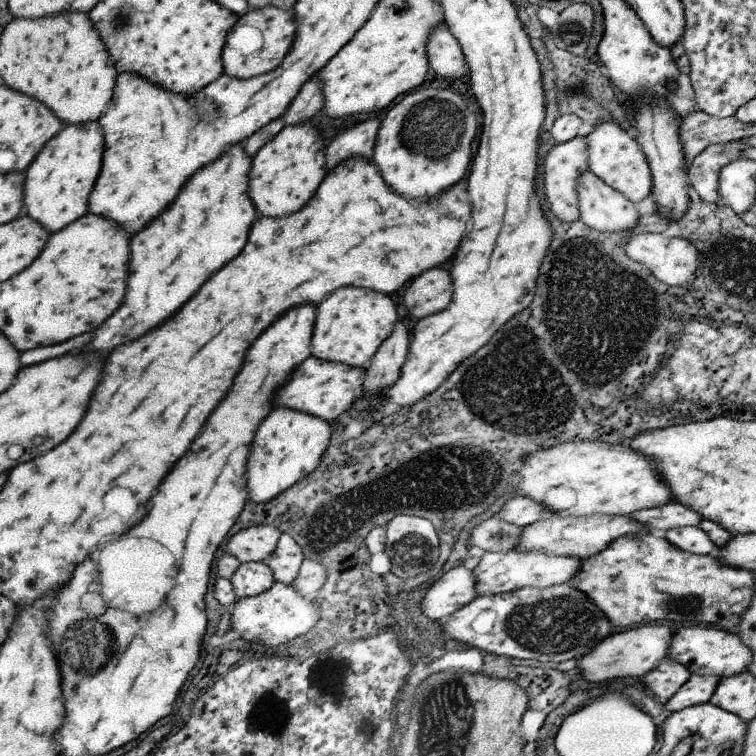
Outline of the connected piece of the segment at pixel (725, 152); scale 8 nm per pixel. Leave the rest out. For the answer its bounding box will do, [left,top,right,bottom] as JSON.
[687,140,749,206]

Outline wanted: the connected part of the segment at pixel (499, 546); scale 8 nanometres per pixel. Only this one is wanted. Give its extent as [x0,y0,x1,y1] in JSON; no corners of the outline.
[469,518,523,552]

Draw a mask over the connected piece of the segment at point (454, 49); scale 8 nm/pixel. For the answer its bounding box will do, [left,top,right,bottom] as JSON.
[429,26,467,80]

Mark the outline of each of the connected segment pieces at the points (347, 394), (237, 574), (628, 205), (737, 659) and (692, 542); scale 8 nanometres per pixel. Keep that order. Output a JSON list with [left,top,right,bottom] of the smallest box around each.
[[279,356,365,422],[229,562,275,598],[579,172,639,234],[667,626,751,678],[663,526,715,556]]

